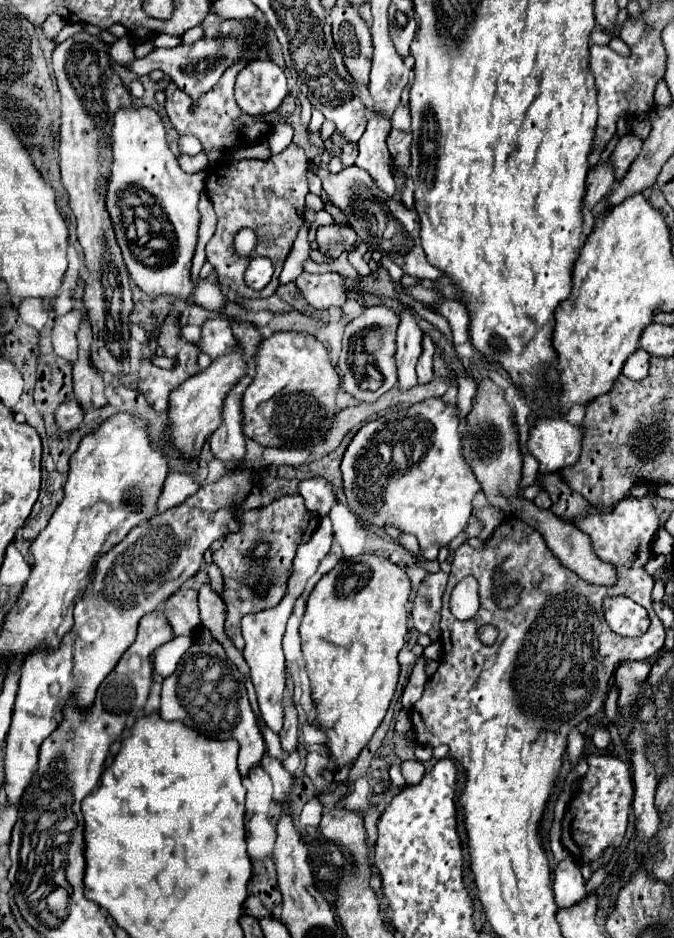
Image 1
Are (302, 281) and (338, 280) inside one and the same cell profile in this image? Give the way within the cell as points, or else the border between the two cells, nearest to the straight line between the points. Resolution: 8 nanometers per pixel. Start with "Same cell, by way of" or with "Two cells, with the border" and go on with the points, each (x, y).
Same cell, by way of (302, 284), (310, 293)

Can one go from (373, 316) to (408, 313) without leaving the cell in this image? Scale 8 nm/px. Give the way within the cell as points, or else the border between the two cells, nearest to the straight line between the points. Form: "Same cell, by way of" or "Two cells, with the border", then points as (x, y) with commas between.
Two cells, with the border (396, 386), (398, 382), (398, 376), (395, 356), (397, 351), (397, 330), (400, 318)

